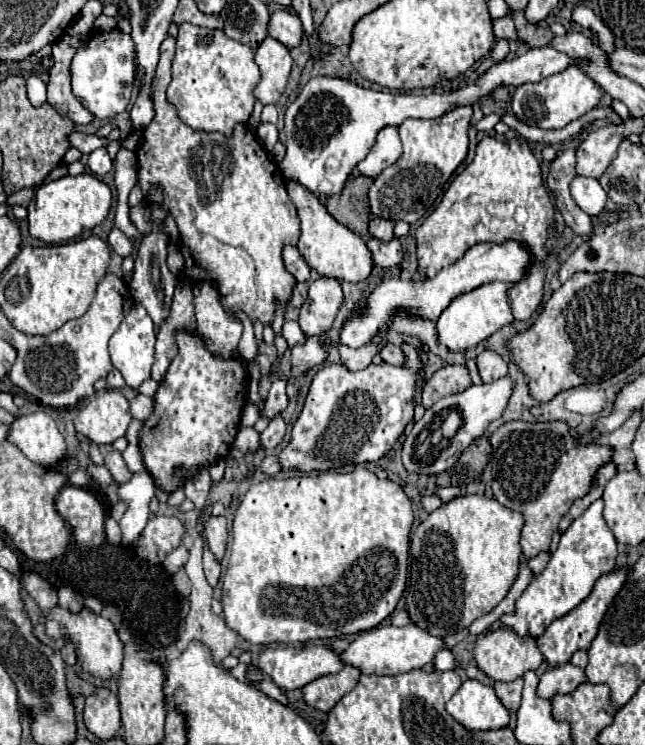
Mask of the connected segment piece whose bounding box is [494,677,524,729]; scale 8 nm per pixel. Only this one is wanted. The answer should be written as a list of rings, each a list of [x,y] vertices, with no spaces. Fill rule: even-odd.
[[[518,677],[510,683],[502,683],[502,681],[496,681],[494,683],[494,689],[496,689],[496,695],[498,699],[502,701],[502,705],[508,709],[510,713],[510,723],[508,727],[514,729],[516,727],[516,711],[520,707],[520,697],[522,697],[522,685],[524,685],[524,679]]]

